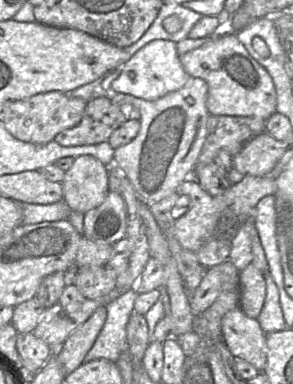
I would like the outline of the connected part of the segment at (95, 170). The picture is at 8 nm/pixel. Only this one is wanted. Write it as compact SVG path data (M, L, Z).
M90 155L76 157L72 166L65 171L61 184L63 187L63 201L72 212L85 214L89 210L98 207L109 192L108 167Z

